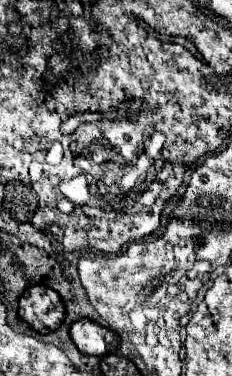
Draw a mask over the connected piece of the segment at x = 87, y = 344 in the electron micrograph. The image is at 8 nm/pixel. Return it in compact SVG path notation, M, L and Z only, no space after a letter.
M80 319L70 329L72 341L84 355L108 355L118 349L118 335L90 319Z

